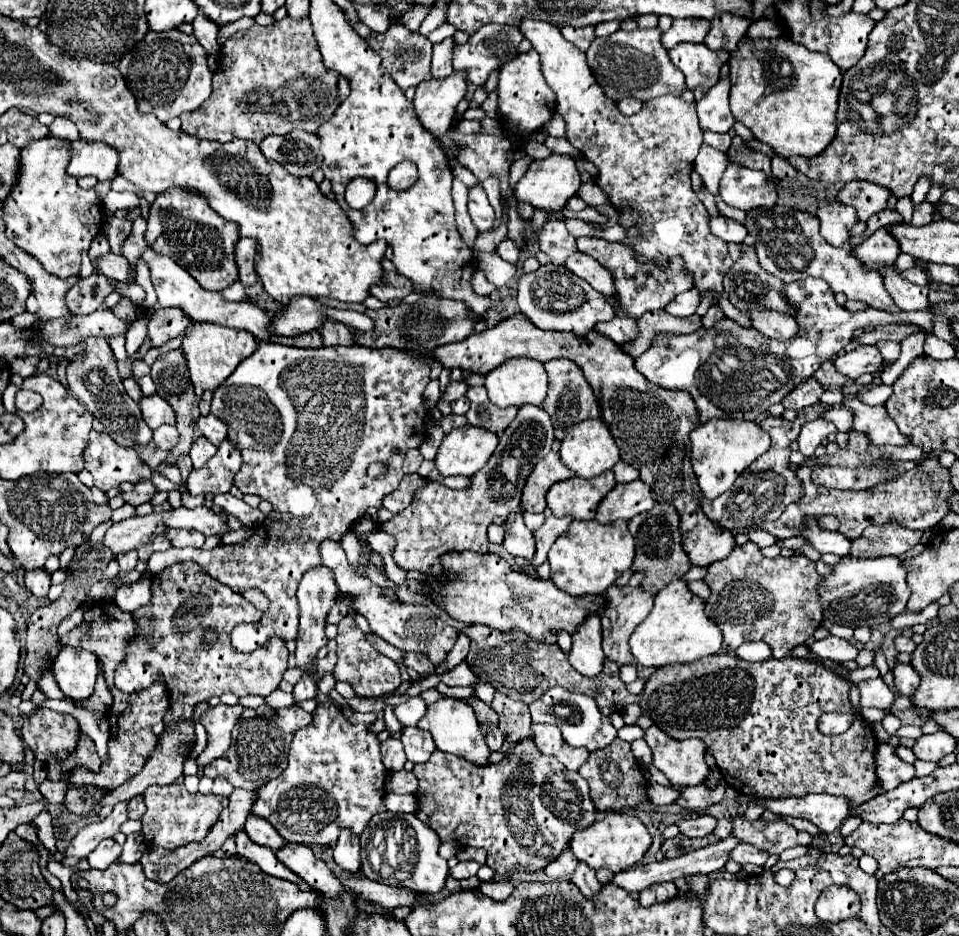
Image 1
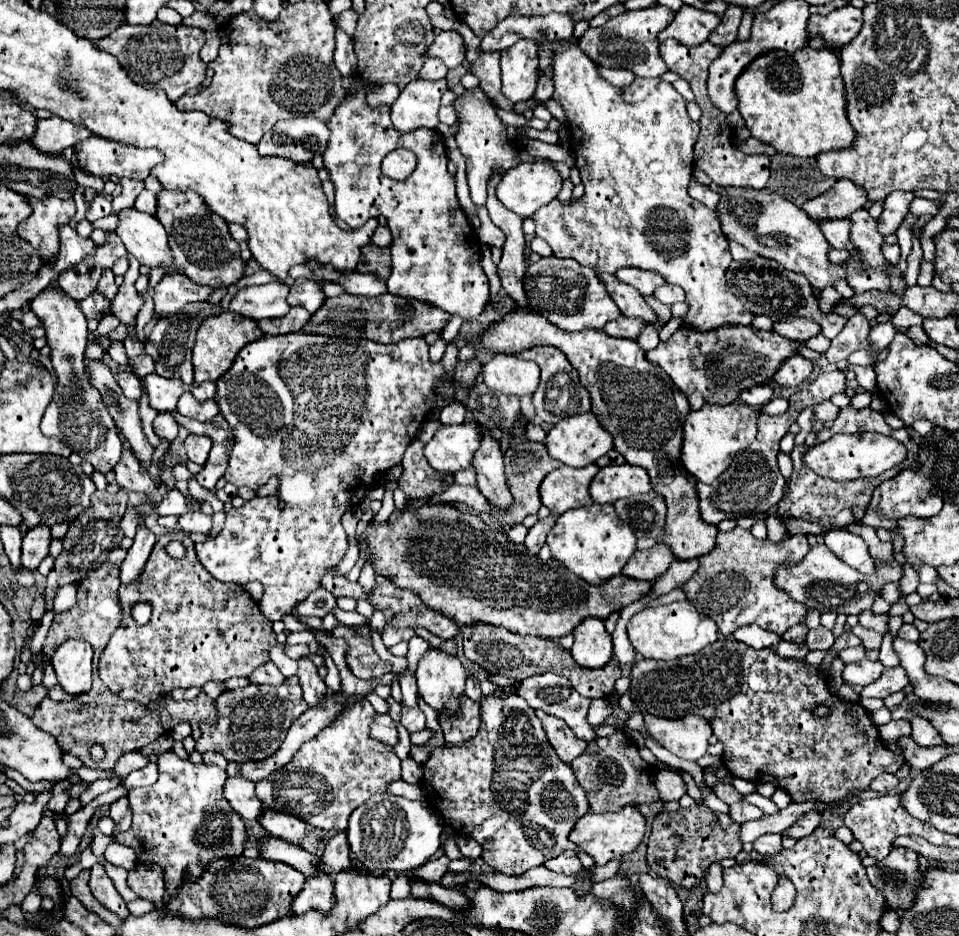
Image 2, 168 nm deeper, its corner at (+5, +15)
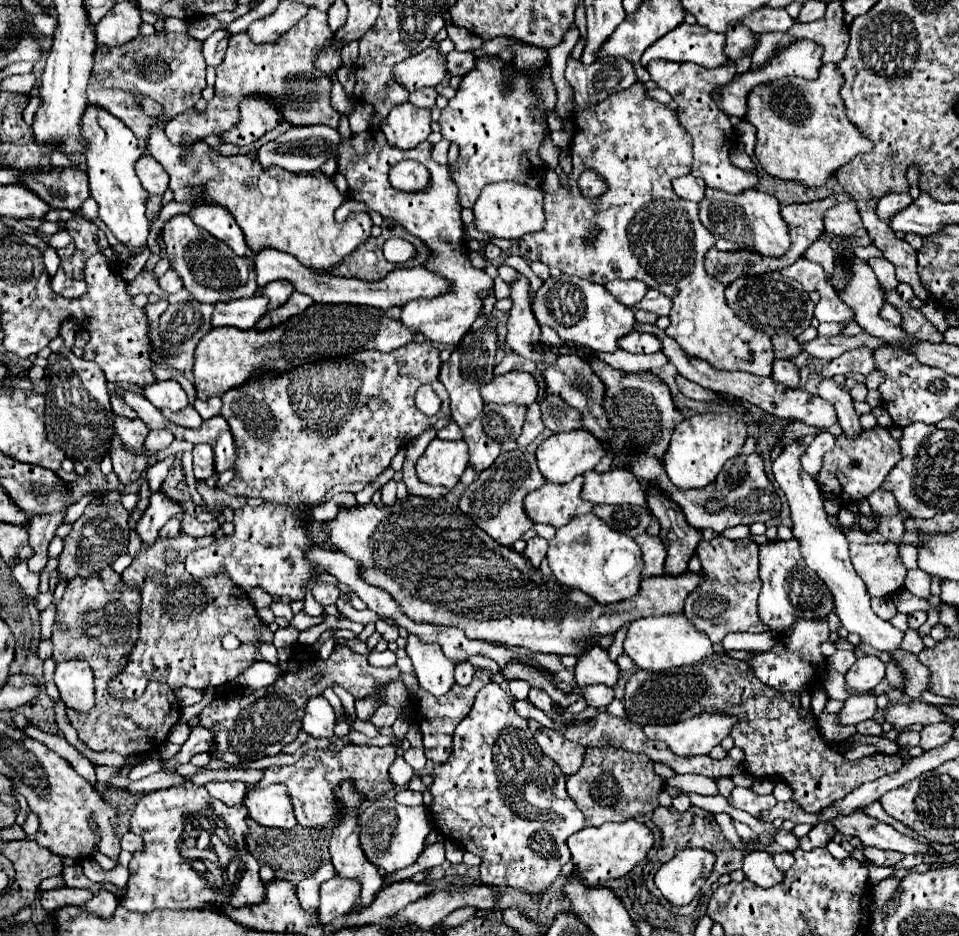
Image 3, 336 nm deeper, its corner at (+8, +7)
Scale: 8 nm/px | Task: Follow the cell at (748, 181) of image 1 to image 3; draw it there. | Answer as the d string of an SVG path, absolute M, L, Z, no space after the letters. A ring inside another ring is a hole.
M653 60L647 66L651 80L657 84L657 88L667 90L673 100L677 102L677 116L681 128L685 128L691 134L693 140L693 170L691 174L697 178L703 178L709 188L717 188L729 194L739 194L745 188L755 188L757 176L753 172L739 170L729 160L729 150L733 142L737 140L735 128L729 122L729 116L719 110L717 102L713 100L713 92L721 88L721 84L729 84L729 80L735 76L735 64L719 66L719 68L701 68L693 62L667 62L667 60Z

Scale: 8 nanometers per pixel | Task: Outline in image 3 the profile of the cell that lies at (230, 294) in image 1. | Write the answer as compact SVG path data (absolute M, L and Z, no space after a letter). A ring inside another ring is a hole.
M167 270L161 278L159 278L159 286L165 290L165 292L169 292L169 294L173 294L173 292L179 292L181 290L181 278L177 276L177 272L173 272L173 270Z

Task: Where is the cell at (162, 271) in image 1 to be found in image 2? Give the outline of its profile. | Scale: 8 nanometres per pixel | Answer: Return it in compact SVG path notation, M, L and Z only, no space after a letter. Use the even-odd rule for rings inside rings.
M134 208L122 210L120 224L116 234L124 242L126 250L148 268L164 268L164 274L176 272L174 256L168 246L168 238L164 226L156 220L156 216L138 212Z

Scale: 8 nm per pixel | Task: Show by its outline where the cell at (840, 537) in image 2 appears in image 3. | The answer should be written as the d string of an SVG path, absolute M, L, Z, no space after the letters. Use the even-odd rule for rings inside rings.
M851 544L851 564L865 582L869 596L889 598L905 584L907 568L895 544Z

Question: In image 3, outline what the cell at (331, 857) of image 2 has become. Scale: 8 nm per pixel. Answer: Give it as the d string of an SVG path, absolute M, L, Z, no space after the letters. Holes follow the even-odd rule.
M327 860L327 862L323 862L323 866L315 874L303 878L297 884L297 898L299 898L299 904L301 904L303 910L313 910L313 912L317 910L317 904L319 904L317 888L333 876L335 876L335 868L333 868L331 860Z

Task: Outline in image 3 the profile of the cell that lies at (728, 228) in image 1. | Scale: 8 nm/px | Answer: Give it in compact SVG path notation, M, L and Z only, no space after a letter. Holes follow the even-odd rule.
M693 174L675 178L673 180L673 190L677 192L677 196L681 196L685 200L691 200L691 202L701 202L705 198L705 182L701 178L695 178Z

